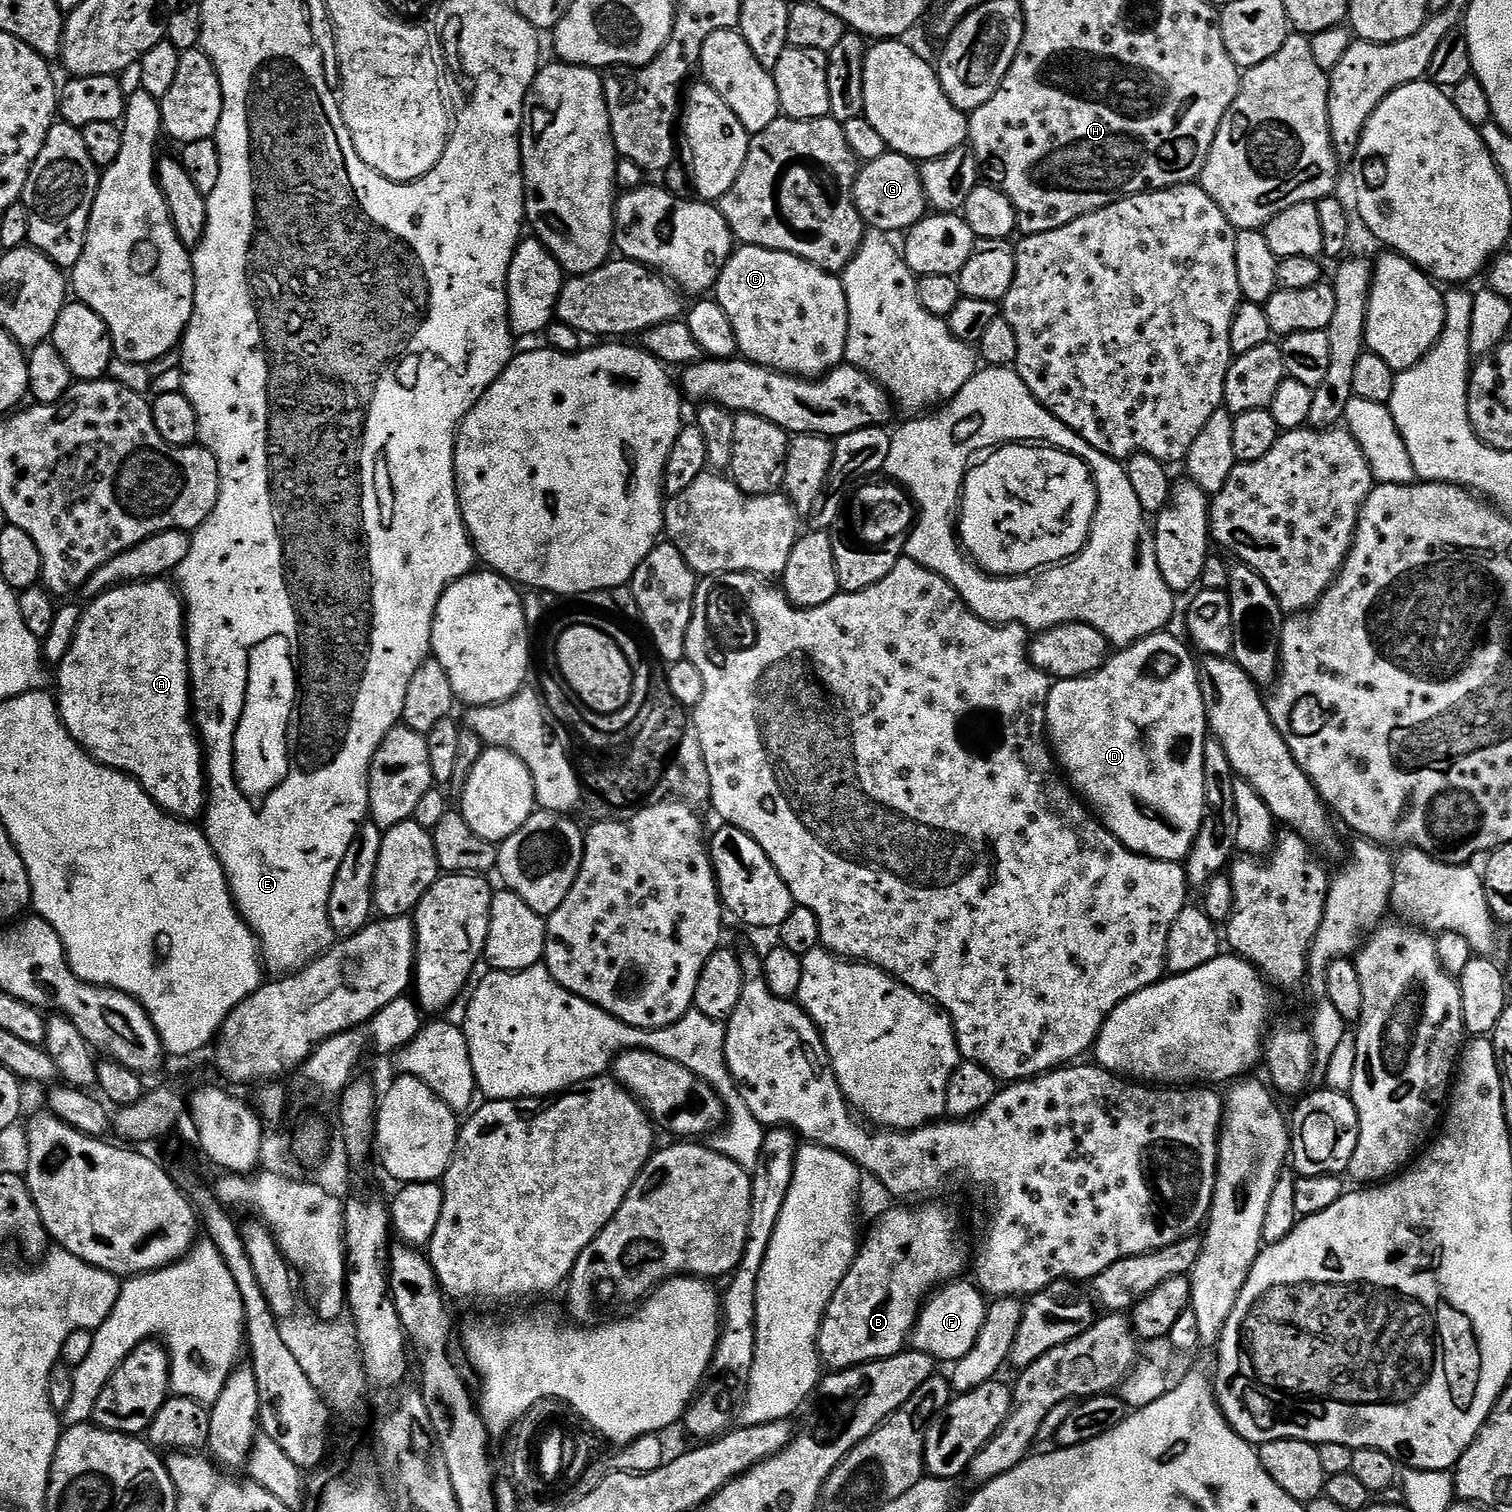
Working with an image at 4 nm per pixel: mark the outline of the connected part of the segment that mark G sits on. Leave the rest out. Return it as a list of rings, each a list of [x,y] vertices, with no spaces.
[[[891,150],[882,154],[882,158],[867,161],[857,171],[856,185],[852,193],[858,214],[865,225],[885,234],[907,233],[908,229],[913,228],[930,212],[919,167],[909,156]]]

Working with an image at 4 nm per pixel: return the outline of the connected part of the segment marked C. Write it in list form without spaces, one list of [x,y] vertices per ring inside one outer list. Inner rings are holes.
[[[745,244],[737,247],[731,258],[726,262],[722,274],[718,278],[714,289],[714,299],[726,310],[726,318],[730,318],[730,326],[734,326],[734,334],[738,338],[738,352],[745,360],[753,360],[755,364],[761,364],[767,368],[773,368],[779,372],[785,372],[791,376],[802,376],[805,378],[819,378],[831,372],[833,368],[840,367],[845,363],[846,342],[848,341],[848,299],[844,293],[844,281],[839,275],[824,272],[818,266],[798,258],[794,254],[786,254],[778,250],[770,250],[762,246]]]

